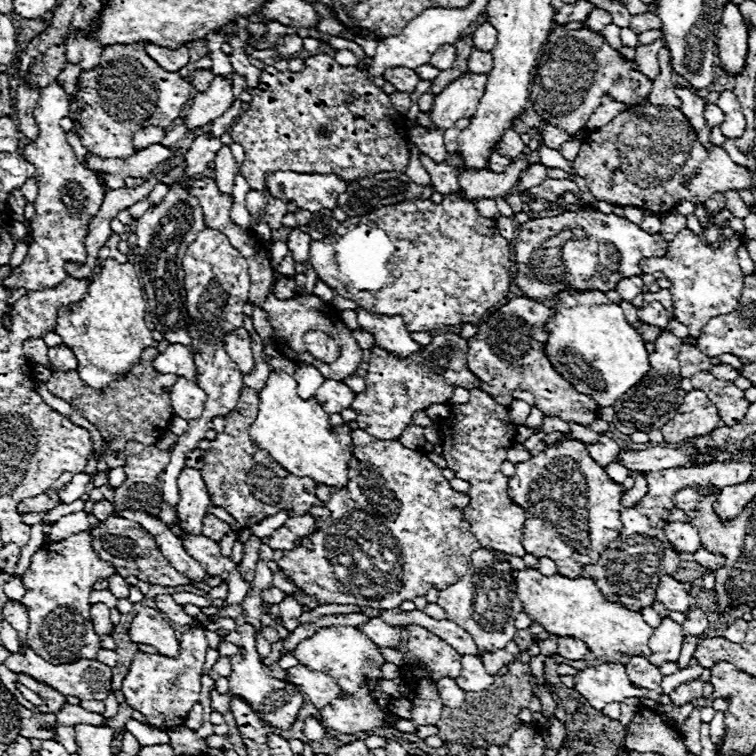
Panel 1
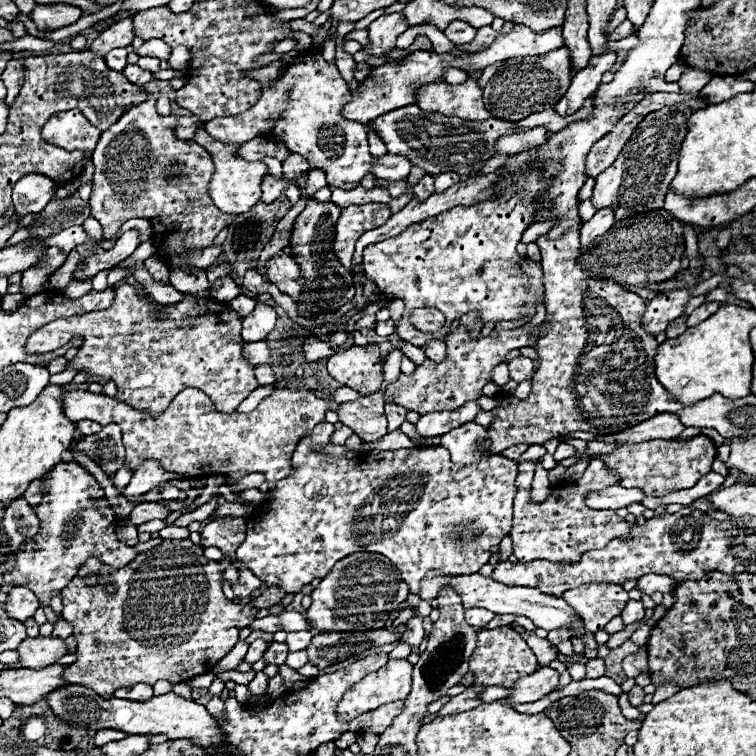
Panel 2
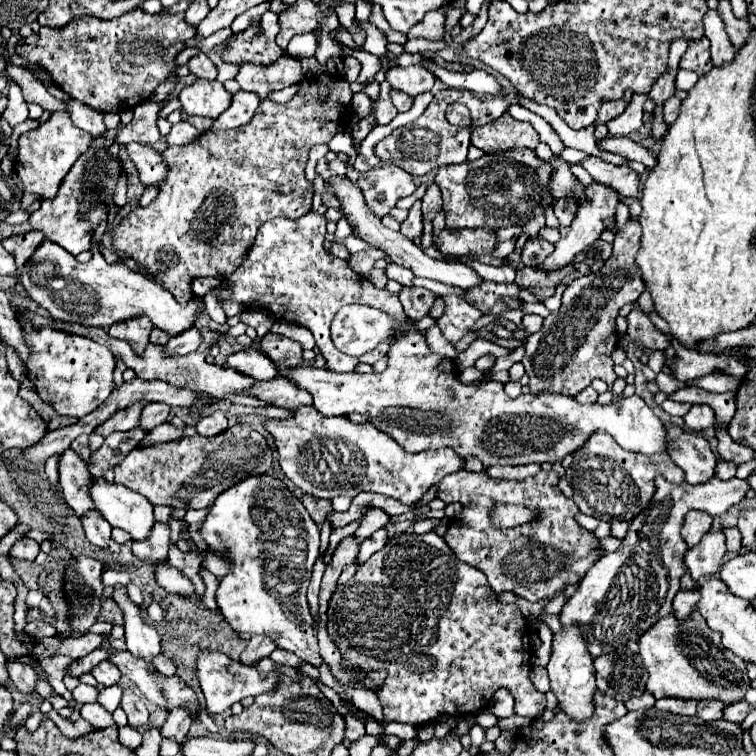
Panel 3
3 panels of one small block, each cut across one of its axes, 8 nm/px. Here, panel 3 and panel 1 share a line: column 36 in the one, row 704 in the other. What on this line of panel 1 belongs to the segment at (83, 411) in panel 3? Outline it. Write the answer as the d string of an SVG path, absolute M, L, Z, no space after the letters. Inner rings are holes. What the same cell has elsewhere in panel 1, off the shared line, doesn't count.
M354 626L320 628L314 636L302 640L296 646L294 656L300 660L300 664L332 676L340 686L340 690L348 694L346 698L338 696L336 700L332 700L332 704L320 710L320 722L326 728L334 728L342 734L358 734L380 728L380 720L382 726L392 728L392 718L396 718L396 714L392 712L390 696L378 690L378 684L382 680L382 666L386 664L386 660L380 654L380 648L358 628Z

